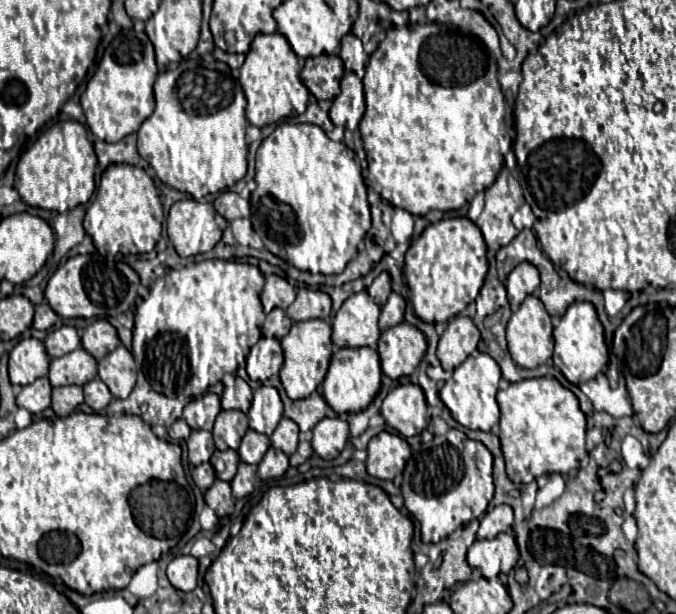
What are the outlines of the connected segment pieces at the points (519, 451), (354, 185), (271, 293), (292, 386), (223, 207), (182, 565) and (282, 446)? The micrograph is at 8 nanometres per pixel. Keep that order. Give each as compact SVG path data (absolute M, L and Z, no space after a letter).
M531 378L509 384L507 390L497 392L497 404L501 410L501 450L507 464L507 476L517 482L533 482L533 478L539 478L541 474L571 474L579 468L583 468L589 462L589 454L585 450L585 414L579 408L577 396L563 388L555 378Z
M279 124L275 128L275 132L271 136L267 136L259 150L257 150L257 172L255 172L255 182L257 182L257 188L255 192L251 194L251 212L257 216L253 218L255 222L255 228L257 232L265 234L265 238L273 240L285 254L283 258L287 262L291 262L295 268L299 268L300 271L307 271L313 274L341 274L347 266L347 262L357 254L357 246L359 242L365 238L367 230L371 228L371 212L369 212L369 202L367 202L367 188L365 188L365 182L363 182L363 176L361 176L361 164L355 160L355 154L353 150L349 150L343 142L333 142L325 136L325 132L315 126L315 124Z
M267 276L265 290L261 292L261 304L265 312L271 312L275 306L287 310L287 306L295 300L295 288L281 276Z
M305 320L295 322L289 330L289 334L281 340L285 362L281 368L281 382L291 400L307 398L317 390L317 386L323 382L329 360L331 360L331 326L325 320Z
M223 192L215 198L215 210L227 220L233 222L237 218L247 218L249 216L249 202L243 200L235 192Z
M177 556L167 566L167 578L177 590L191 592L197 588L197 568L199 568L197 558Z
M281 418L279 426L271 434L271 446L275 450L281 450L287 456L291 456L297 450L297 438L299 438L297 424L293 420L289 420L289 418Z

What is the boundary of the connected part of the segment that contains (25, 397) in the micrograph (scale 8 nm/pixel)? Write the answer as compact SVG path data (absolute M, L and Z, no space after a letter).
M45 376L37 378L33 384L23 386L17 396L17 406L29 410L31 414L43 412L45 408L49 408L49 404L51 404L51 384Z

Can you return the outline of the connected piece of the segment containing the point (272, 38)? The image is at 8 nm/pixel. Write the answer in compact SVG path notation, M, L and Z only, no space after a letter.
M277 32L257 34L245 56L245 64L241 66L239 82L247 98L247 120L257 128L299 116L307 108L309 90L299 80L299 60L293 50L289 50L289 42Z

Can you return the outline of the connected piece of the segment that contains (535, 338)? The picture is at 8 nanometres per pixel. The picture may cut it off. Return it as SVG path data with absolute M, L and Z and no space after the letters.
M537 296L525 298L517 312L509 318L506 340L509 354L521 368L537 368L553 354L551 316Z

